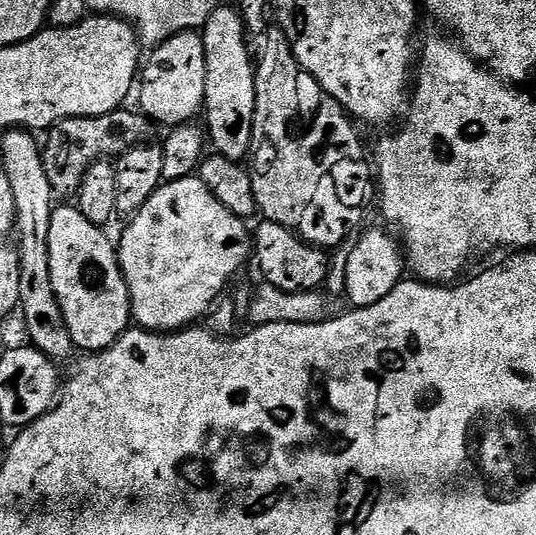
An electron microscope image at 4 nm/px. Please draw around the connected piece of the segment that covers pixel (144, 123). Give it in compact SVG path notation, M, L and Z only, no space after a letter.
M120 108L113 112L105 112L105 116L96 118L66 118L55 123L46 131L47 143L42 143L43 163L49 176L49 184L56 195L74 195L79 189L85 172L94 162L111 160L135 146L144 145L153 129L150 118L134 109Z

